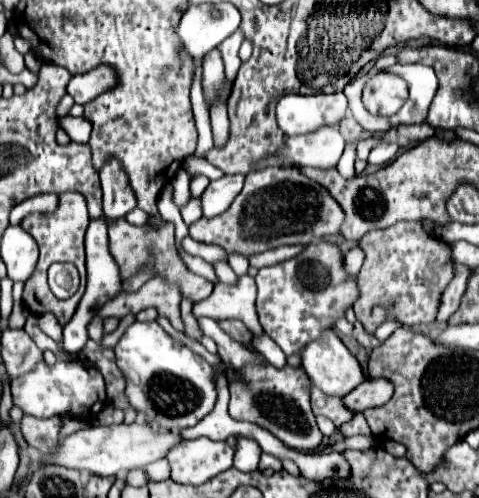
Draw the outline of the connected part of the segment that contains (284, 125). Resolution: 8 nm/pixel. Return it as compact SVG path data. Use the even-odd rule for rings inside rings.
M286 94L276 106L276 120L286 136L312 132L324 124L338 124L348 108L346 96L338 94Z

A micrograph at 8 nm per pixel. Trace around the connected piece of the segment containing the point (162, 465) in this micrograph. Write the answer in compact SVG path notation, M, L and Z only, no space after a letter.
M160 458L160 460L156 460L156 462L152 462L152 464L148 464L146 468L144 468L144 472L146 472L146 476L148 476L148 482L156 482L156 480L166 480L168 478L168 460L166 458Z

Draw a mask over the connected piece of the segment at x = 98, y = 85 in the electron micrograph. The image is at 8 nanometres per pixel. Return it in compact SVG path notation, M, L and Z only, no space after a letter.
M96 68L96 72L76 74L68 82L68 94L74 98L76 104L86 104L106 92L116 84L116 76L112 76L112 68Z

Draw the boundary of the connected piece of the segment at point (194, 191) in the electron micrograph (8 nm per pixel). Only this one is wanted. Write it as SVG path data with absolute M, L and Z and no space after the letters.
M203 175L195 177L190 182L190 193L193 197L199 197L210 184L210 180Z

